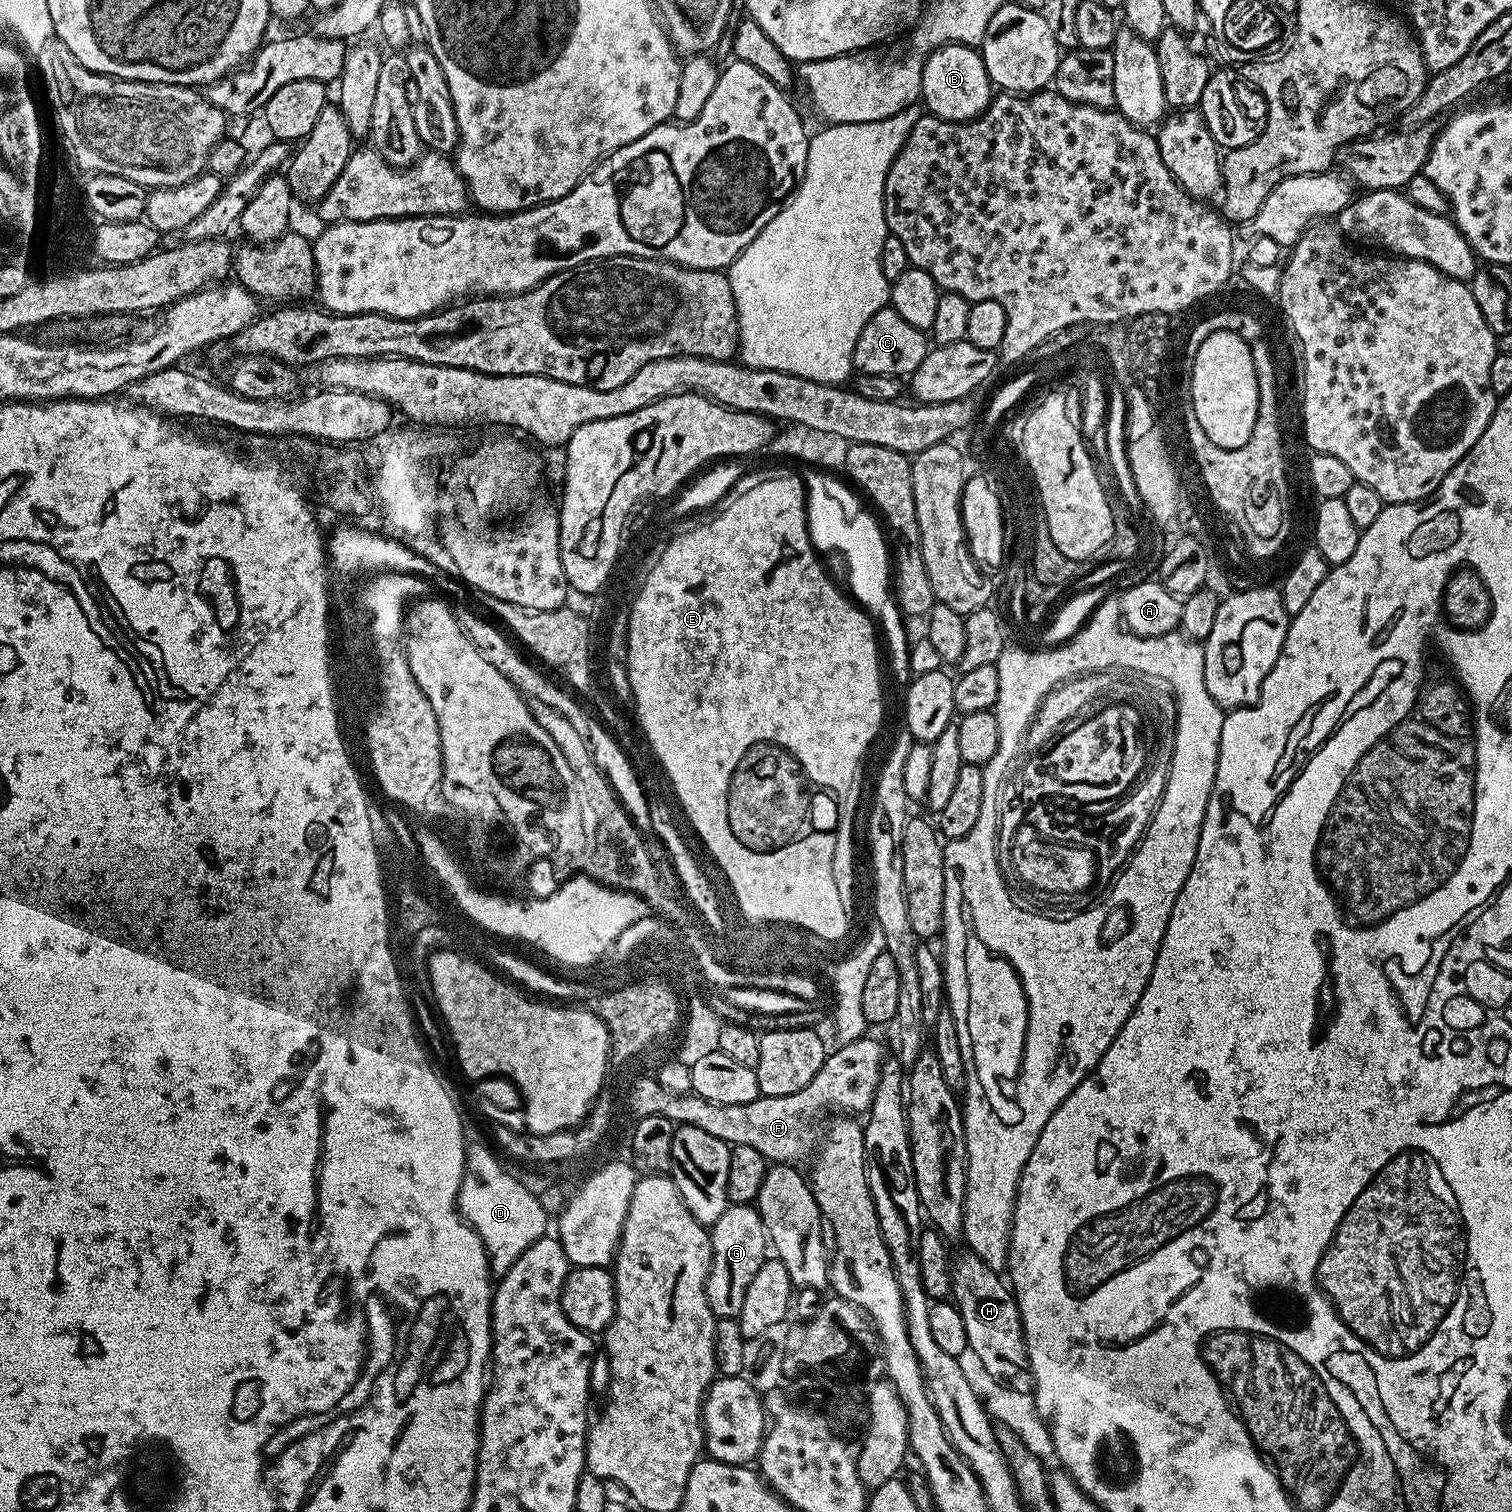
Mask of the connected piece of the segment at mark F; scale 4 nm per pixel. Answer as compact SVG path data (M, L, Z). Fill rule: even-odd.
M868 1034L844 1043L840 1049L829 1052L824 1057L822 1070L814 1074L814 1078L802 1090L785 1096L762 1096L754 1102L742 1102L742 1106L722 1106L718 1102L708 1102L706 1098L695 1094L676 1095L662 1087L656 1078L640 1080L632 1088L632 1108L637 1117L642 1116L665 1116L677 1125L693 1124L700 1130L706 1130L706 1134L714 1134L722 1142L729 1146L750 1146L758 1150L765 1160L772 1164L790 1164L793 1166L803 1165L803 1160L813 1155L818 1144L818 1132L816 1136L816 1115L824 1112L827 1108L837 1108L840 1114L864 1114L874 1102L874 1092L878 1090L878 1078L880 1068L884 1065L886 1053L884 1048L876 1040L871 1040Z

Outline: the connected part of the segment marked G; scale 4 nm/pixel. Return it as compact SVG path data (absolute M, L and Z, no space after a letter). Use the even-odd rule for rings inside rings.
M729 1204L728 1208L718 1218L718 1222L710 1225L710 1235L712 1238L712 1261L708 1271L708 1281L706 1282L706 1298L713 1316L739 1317L742 1310L742 1301L746 1299L746 1290L750 1290L750 1282L754 1282L754 1274L764 1264L770 1252L770 1241L768 1231L764 1229L764 1223L760 1217L760 1209L752 1204Z

